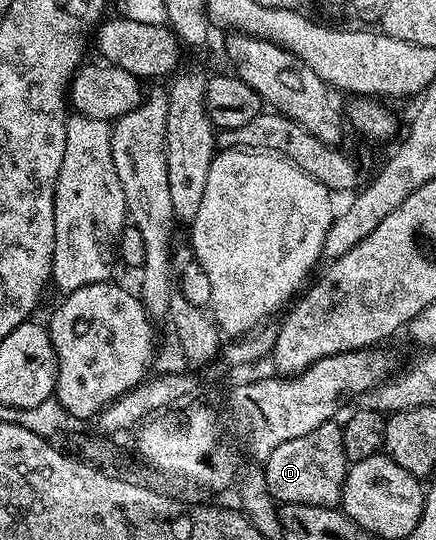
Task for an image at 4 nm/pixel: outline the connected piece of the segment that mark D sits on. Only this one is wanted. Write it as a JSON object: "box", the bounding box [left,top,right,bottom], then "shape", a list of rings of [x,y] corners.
{"box":[265,421,348,507],"shape":[[[331,421],[320,425],[320,429],[312,429],[312,433],[304,433],[304,437],[296,437],[296,441],[284,441],[265,459],[266,480],[270,495],[279,504],[299,503],[300,505],[320,505],[321,507],[338,507],[342,501],[342,490],[346,484],[348,460],[342,444],[342,427]]]}

